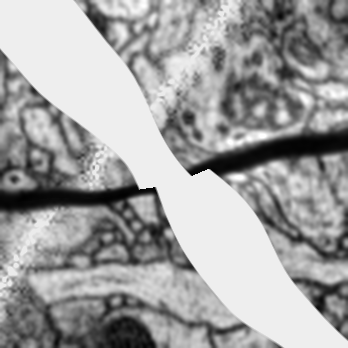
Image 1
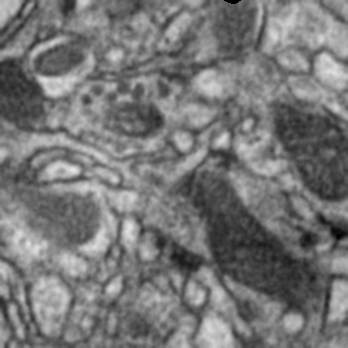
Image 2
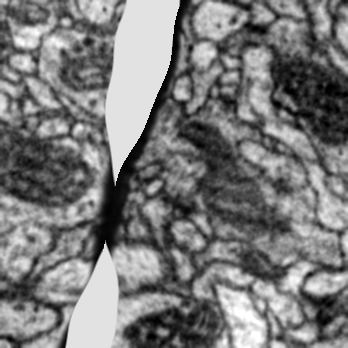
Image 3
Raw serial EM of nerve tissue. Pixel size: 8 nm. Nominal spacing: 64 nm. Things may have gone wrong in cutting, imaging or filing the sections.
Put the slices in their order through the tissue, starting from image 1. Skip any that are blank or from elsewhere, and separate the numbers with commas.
1, 3, 2

